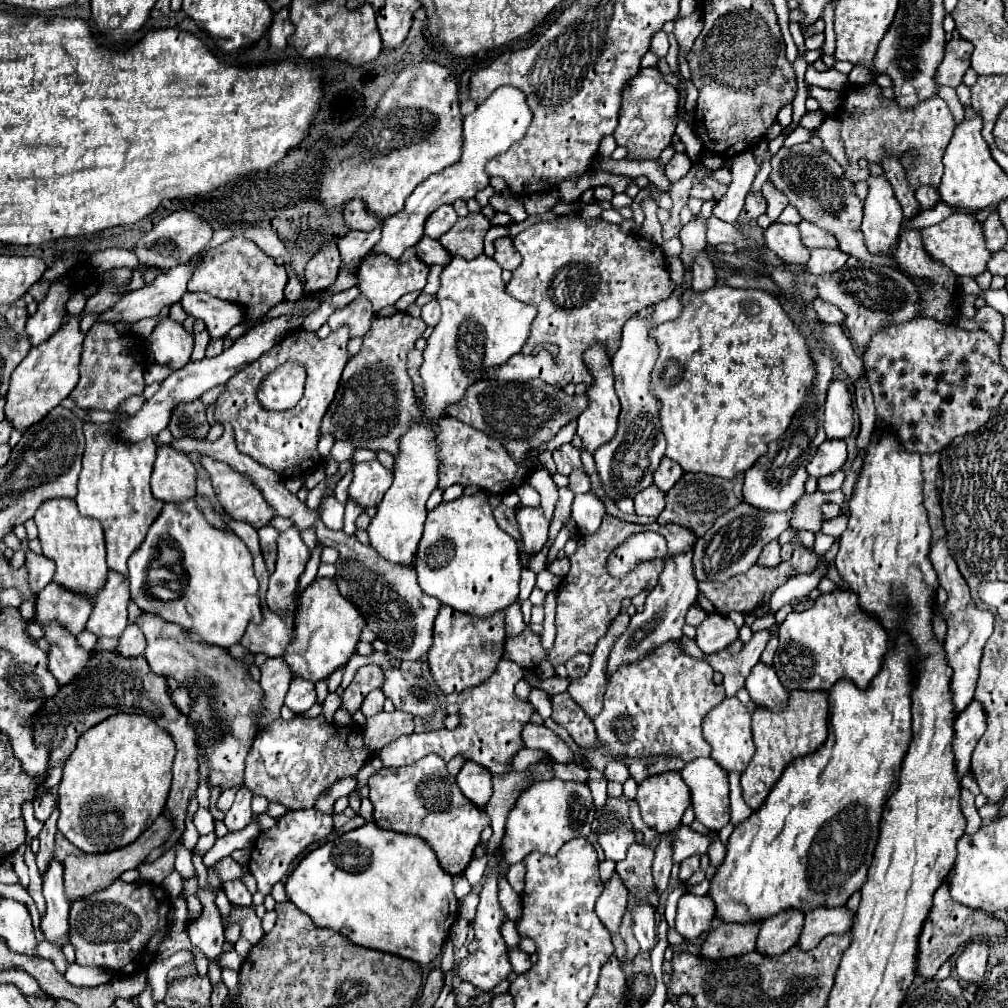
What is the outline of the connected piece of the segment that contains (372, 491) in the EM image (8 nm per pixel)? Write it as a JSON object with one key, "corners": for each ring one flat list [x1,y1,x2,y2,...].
{"corners":[[378,460,354,464,354,478,348,486,348,500,354,500,362,508,378,506,390,484,392,472]]}

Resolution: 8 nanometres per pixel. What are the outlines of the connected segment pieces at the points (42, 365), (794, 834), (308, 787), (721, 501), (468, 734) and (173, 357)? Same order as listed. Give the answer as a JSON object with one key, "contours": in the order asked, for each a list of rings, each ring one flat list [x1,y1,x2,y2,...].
{"contours":[[[70,316,70,322,62,326,48,342,32,348,30,354,20,362,10,378,10,388,6,394,6,420,16,430,28,430,32,424,40,422,52,408,56,408,64,398,70,396,78,384,78,366,84,334,80,332,80,318]],[[898,636,884,658,880,674,872,680,870,690,858,690,850,680,842,680,832,686,828,720,830,734,826,744,814,754,792,761,782,778,774,784,766,804,734,828,726,845,726,858,710,880,710,896,694,896,686,892,678,900,676,930,686,940,708,932,714,912,722,922,748,924,766,920,790,908,806,914,820,906,844,906,846,900,862,888,876,848,882,808,898,788,900,764,912,738,912,656,914,648,910,640,906,636]],[[296,716,286,722,282,718,262,728,246,758,244,786,268,802,280,802,290,810,312,808,316,798,338,778,356,776,358,770,372,758,362,742,362,728,334,726,322,716]],[[686,472,668,492,666,492,666,508,658,516,658,524,680,524,692,530,698,538,710,530,714,520,722,516,728,508,736,506,742,500,742,482,744,474,738,474,734,480,720,480,708,474,692,474]],[[500,660,496,672,490,676,488,682,468,688,458,694,458,716,460,724,452,732,426,732,426,734,410,734,402,736,396,742,388,744,380,758,384,766,406,766,412,764,426,754,436,754,442,760,452,760,454,756,462,756,466,760,472,760,476,764,482,764,492,774,508,774,512,772,512,760,514,756,524,748,522,742,522,726,530,722,532,714,536,712,534,706,528,700,520,700,514,694,514,686,518,680,522,680,524,672,516,662]],[[160,318,154,332,148,336,148,346,154,362,176,372,180,366,190,362,194,340,192,334,188,334,180,324,170,318]]]}

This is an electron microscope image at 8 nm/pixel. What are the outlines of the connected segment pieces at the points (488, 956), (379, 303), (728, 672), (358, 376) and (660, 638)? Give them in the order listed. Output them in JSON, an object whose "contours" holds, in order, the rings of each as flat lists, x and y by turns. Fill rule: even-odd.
{"contours":[[[498,844,494,856,496,856,496,866,488,872,486,876,486,882,484,882,484,888,480,892,480,904,478,904,478,912,476,912,476,918,474,918,474,936,478,940,478,948,476,952,468,954,466,958,460,960,458,968,456,968,456,974,474,984,476,990,480,992,490,992,494,986,498,986,502,980,508,978,508,974,512,972,512,966,508,962,508,948,506,948,506,942,502,940,502,934,500,934,500,928,502,928,502,922,506,922,506,914,500,906,500,900,498,900,498,880,500,880,500,874,498,874,498,854,502,854,502,844]],[[415,247,408,248,399,260,391,259,385,254,369,253,358,270,358,290,360,296,370,300,374,306,374,314,384,306,396,304,396,300,408,292,420,292,426,286,428,266,418,258]],[[774,624,774,626,768,628,768,630,754,632,752,640,750,640,750,642,742,648,742,652,736,654,736,656,728,654,726,650,724,650,724,652,718,652,718,654,706,654,706,662,708,662,714,670,718,670,718,672,724,674,724,682,722,682,722,684,724,684,724,688,726,688,726,696,728,696,728,698,736,696,736,692,744,686,744,682,746,682,746,678,748,678,752,666,760,660,760,654,762,654,762,650,766,648,770,636,772,636,774,632,778,632,778,626,780,626,780,624]],[[396,312,390,318,374,318,360,352,344,368,336,398,322,420,322,434,332,432,336,440,352,442,356,448,398,454,398,438,410,428,410,418,422,414,406,372,406,354,422,338,424,330,424,320,406,312]],[[688,550,684,554,678,554,674,558,666,556,666,564,664,570,660,574,660,580,656,584,656,588,648,594,646,598,646,606,642,612,636,612,630,620,630,626,626,628,626,632,618,638,618,642,614,644,610,658,608,658,608,678,622,666,622,662,630,664,640,660,642,656,646,656,648,652,652,652,654,648,658,648,660,644,672,640,678,646,682,646,681,640,685,624,686,612,688,608,696,602,698,598,698,580,694,578,694,564,692,564,692,554,694,550]]]}

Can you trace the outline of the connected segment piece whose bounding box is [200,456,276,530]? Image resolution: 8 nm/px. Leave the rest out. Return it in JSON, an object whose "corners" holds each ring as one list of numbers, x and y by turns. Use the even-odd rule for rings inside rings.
{"corners":[[200,456,200,464,210,474,210,480,212,480,212,486,214,486,214,492,216,492,216,498,220,502,220,508,232,520,248,522,248,524,252,524,258,530,258,528,266,526,276,516,274,510,270,508,270,504,264,500,262,490,258,490,258,486,254,486,254,482,250,478,246,478,246,474,238,474,232,466,226,466,224,462,218,462,218,460,206,458,206,456]]}

